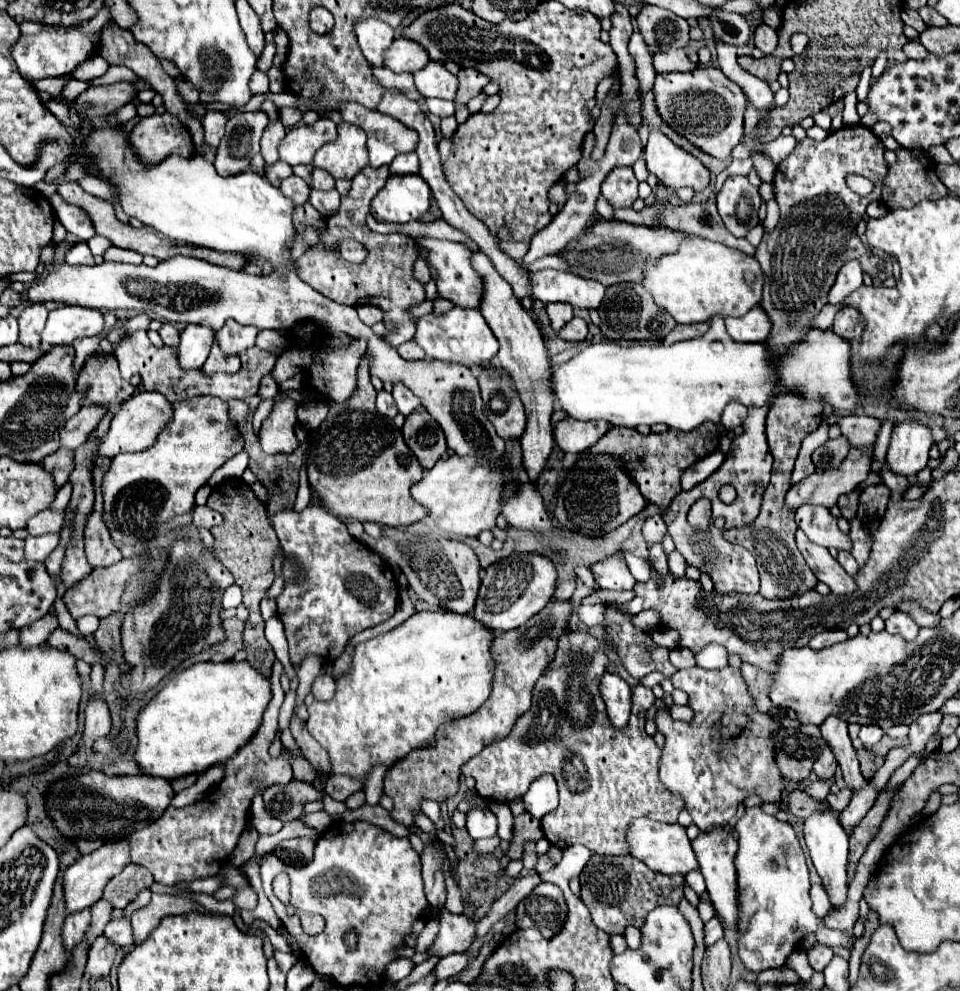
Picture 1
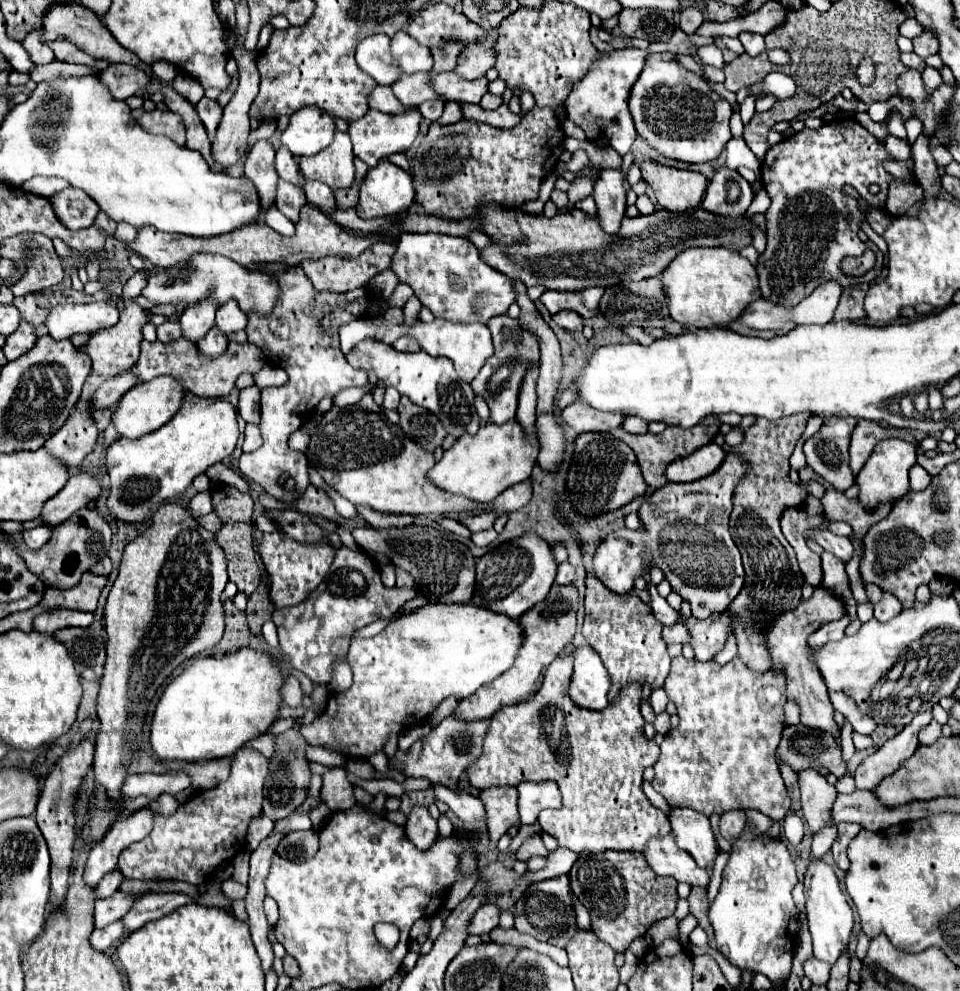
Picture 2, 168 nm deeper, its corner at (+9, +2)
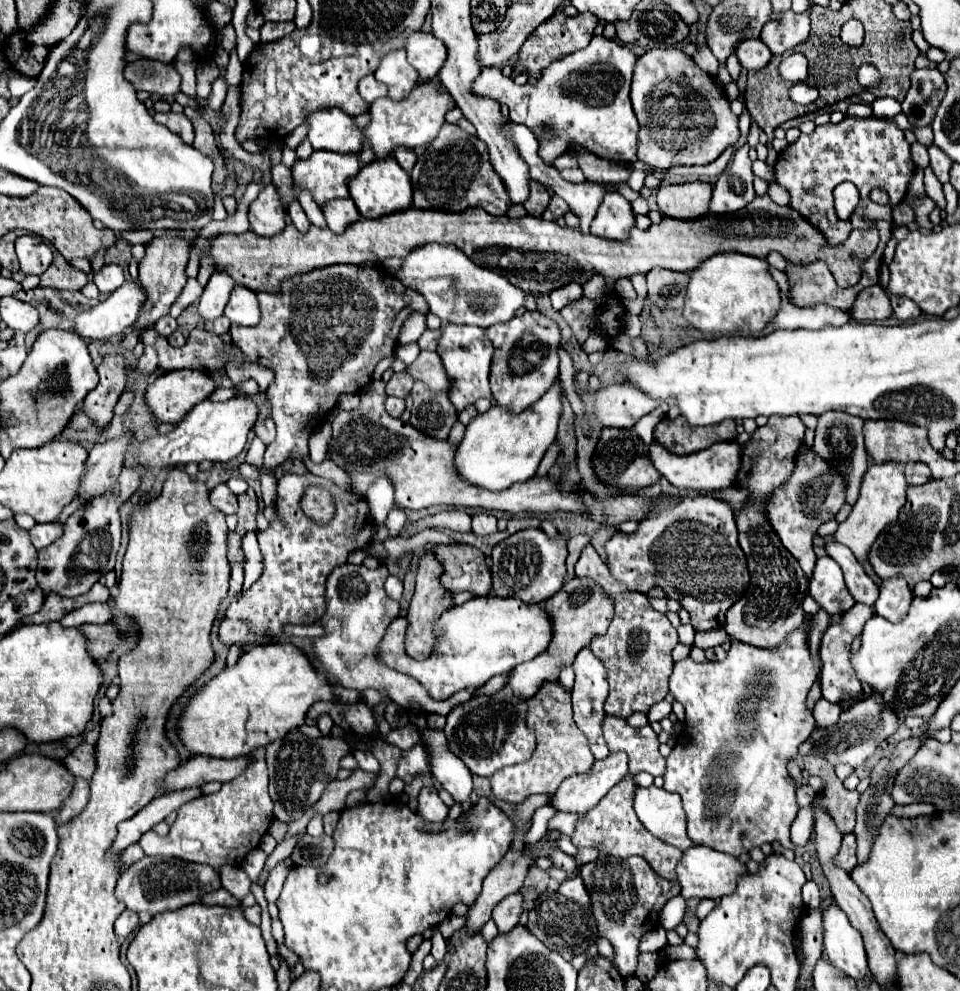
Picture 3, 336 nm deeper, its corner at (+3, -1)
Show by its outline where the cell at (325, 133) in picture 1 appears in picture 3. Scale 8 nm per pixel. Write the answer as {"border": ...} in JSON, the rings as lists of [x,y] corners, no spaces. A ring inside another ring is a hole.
{"border":[[[338,108],[314,110],[304,124],[308,124],[308,140],[314,150],[358,152],[362,148],[362,130]]]}

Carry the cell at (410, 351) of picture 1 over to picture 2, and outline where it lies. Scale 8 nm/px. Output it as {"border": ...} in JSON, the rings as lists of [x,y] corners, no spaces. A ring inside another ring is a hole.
{"border":[[[408,335],[400,337],[392,347],[394,347],[396,351],[420,351],[420,345],[416,343],[416,339],[408,339]]]}

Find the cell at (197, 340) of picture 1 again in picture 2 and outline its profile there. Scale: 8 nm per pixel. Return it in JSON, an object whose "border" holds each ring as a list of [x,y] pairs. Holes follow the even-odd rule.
{"border":[[[204,299],[204,303],[196,303],[196,307],[188,307],[188,311],[184,311],[180,317],[182,335],[194,343],[202,339],[214,325],[214,313],[216,313],[216,303],[212,303],[212,299],[210,301]]]}

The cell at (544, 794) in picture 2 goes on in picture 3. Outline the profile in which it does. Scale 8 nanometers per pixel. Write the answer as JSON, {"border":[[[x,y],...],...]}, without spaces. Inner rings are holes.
{"border":[[[610,754],[604,760],[596,760],[586,774],[566,778],[550,796],[548,804],[558,812],[586,814],[626,772],[626,754]]]}

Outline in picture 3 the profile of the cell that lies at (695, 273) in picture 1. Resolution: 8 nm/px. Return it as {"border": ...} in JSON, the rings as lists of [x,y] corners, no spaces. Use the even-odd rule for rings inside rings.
{"border":[[[720,252],[688,272],[684,318],[700,332],[756,334],[770,324],[780,306],[780,288],[768,272],[768,262],[740,252]]]}

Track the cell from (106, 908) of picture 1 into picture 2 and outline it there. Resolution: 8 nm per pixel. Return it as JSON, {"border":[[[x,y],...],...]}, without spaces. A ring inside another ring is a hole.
{"border":[[[116,867],[114,871],[110,871],[110,875],[104,875],[104,879],[98,883],[98,887],[96,887],[96,893],[98,893],[98,897],[100,899],[104,899],[104,897],[110,897],[118,887],[120,887],[120,879],[124,879],[124,875],[122,875],[122,871]]]}

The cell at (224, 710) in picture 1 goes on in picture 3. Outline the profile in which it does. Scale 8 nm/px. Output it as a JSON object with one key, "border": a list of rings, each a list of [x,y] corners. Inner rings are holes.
{"border":[[[292,644],[250,646],[234,666],[226,666],[190,698],[176,732],[190,754],[238,758],[282,738],[290,728],[304,724],[306,710],[318,700],[334,700],[326,678],[310,666]]]}

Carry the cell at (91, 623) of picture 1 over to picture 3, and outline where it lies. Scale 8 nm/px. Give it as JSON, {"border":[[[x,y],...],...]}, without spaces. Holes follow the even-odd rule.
{"border":[[[90,604],[90,606],[82,606],[78,610],[72,610],[70,614],[66,614],[60,624],[64,628],[72,628],[72,626],[82,626],[82,624],[106,624],[112,620],[112,610],[106,604]]]}

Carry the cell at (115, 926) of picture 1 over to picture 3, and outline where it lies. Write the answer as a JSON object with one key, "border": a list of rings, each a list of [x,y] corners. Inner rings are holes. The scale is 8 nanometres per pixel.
{"border":[[[220,888],[220,890],[216,890],[208,896],[202,896],[200,902],[206,904],[206,906],[240,906],[240,902],[236,898],[232,898],[230,892],[224,890],[224,888]]]}

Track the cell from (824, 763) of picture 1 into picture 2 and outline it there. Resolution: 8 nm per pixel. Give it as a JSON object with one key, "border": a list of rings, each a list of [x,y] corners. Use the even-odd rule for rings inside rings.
{"border":[[[800,771],[800,791],[802,791],[802,811],[810,833],[818,833],[824,827],[832,827],[832,803],[836,801],[836,787],[830,785],[818,771]]]}

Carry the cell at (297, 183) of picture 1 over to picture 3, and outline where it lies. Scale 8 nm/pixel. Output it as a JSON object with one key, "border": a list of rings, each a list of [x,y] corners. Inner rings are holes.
{"border":[[[294,200],[294,202],[290,202],[290,206],[288,206],[288,216],[290,216],[292,224],[294,224],[300,232],[306,232],[306,230],[310,228],[310,222],[308,222],[306,214],[304,214],[302,206],[300,206],[296,200]]]}

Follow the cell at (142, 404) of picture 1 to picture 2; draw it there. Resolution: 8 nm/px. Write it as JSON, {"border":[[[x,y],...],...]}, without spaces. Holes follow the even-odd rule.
{"border":[[[164,375],[160,379],[152,379],[148,383],[138,383],[120,399],[120,407],[114,411],[112,423],[118,431],[118,435],[126,437],[126,439],[138,439],[140,435],[156,431],[158,427],[168,423],[172,419],[172,415],[180,409],[184,393],[186,393],[184,387],[180,387],[180,383],[176,383],[176,379],[172,379],[168,375]]]}

